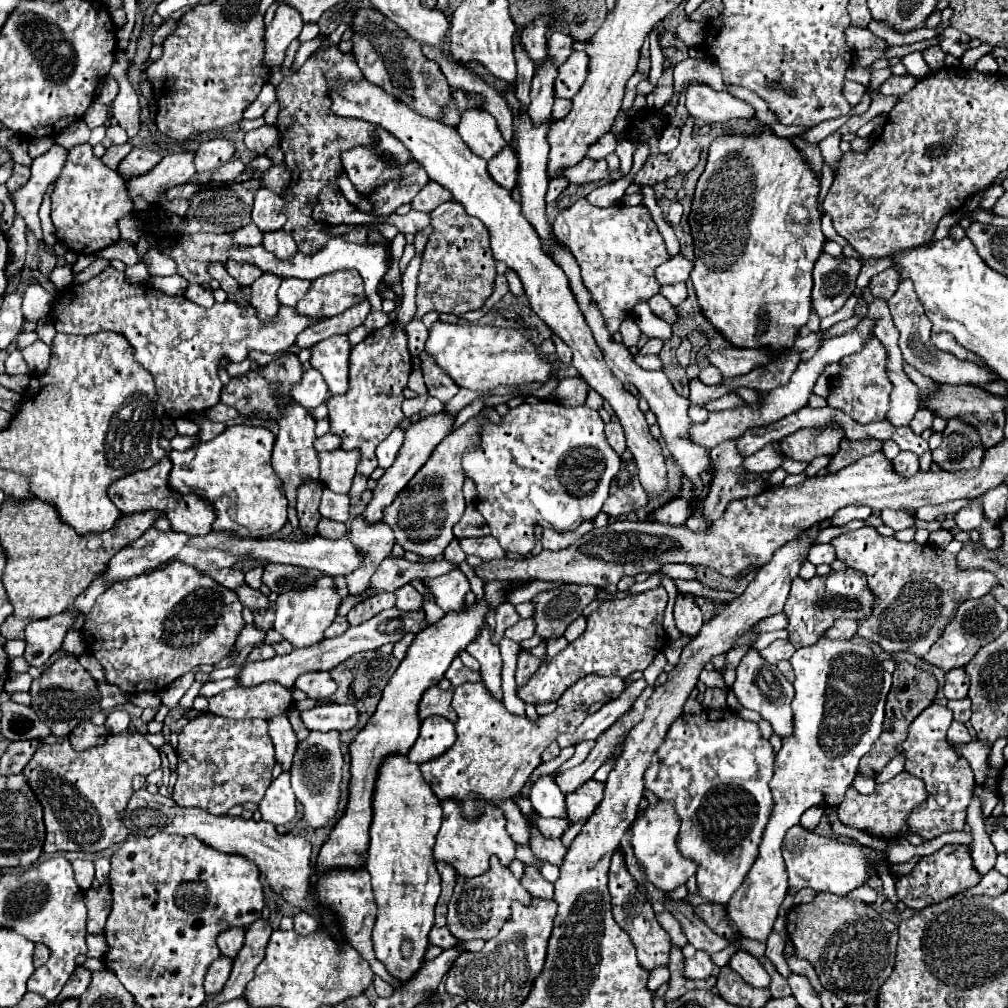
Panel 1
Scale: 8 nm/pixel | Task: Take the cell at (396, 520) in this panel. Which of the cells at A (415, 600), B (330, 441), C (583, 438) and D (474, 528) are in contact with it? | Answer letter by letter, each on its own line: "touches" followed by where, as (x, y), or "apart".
A: apart
B: apart
C: touches (471, 446)
D: touches (457, 521)

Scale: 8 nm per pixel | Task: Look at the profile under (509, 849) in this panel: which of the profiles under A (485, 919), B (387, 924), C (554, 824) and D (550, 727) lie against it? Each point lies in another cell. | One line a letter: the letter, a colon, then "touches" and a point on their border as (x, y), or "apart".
A: touches (487, 870)
B: touches (438, 831)
C: apart
D: touches (463, 813)

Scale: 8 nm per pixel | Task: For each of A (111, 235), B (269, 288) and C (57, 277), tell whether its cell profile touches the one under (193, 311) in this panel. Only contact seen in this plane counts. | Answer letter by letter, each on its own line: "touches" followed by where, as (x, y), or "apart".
A: apart
B: touches (267, 318)
C: touches (66, 287)

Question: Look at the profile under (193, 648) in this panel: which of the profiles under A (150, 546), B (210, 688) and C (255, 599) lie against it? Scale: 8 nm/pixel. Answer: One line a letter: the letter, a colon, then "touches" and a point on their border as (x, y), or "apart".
A: touches (129, 578)
B: apart
C: touches (238, 598)

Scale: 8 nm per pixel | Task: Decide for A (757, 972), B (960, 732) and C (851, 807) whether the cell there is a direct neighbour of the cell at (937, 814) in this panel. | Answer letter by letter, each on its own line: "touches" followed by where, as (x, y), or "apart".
A: apart
B: touches (946, 735)
C: touches (916, 805)

